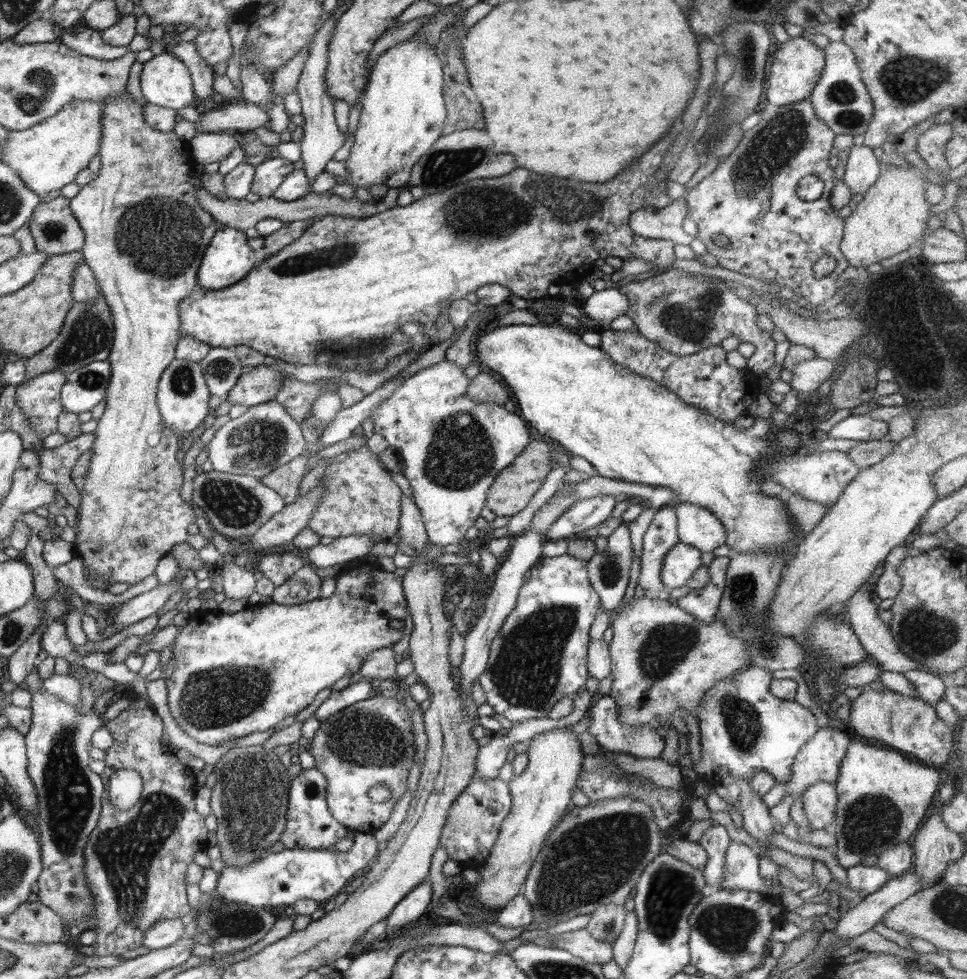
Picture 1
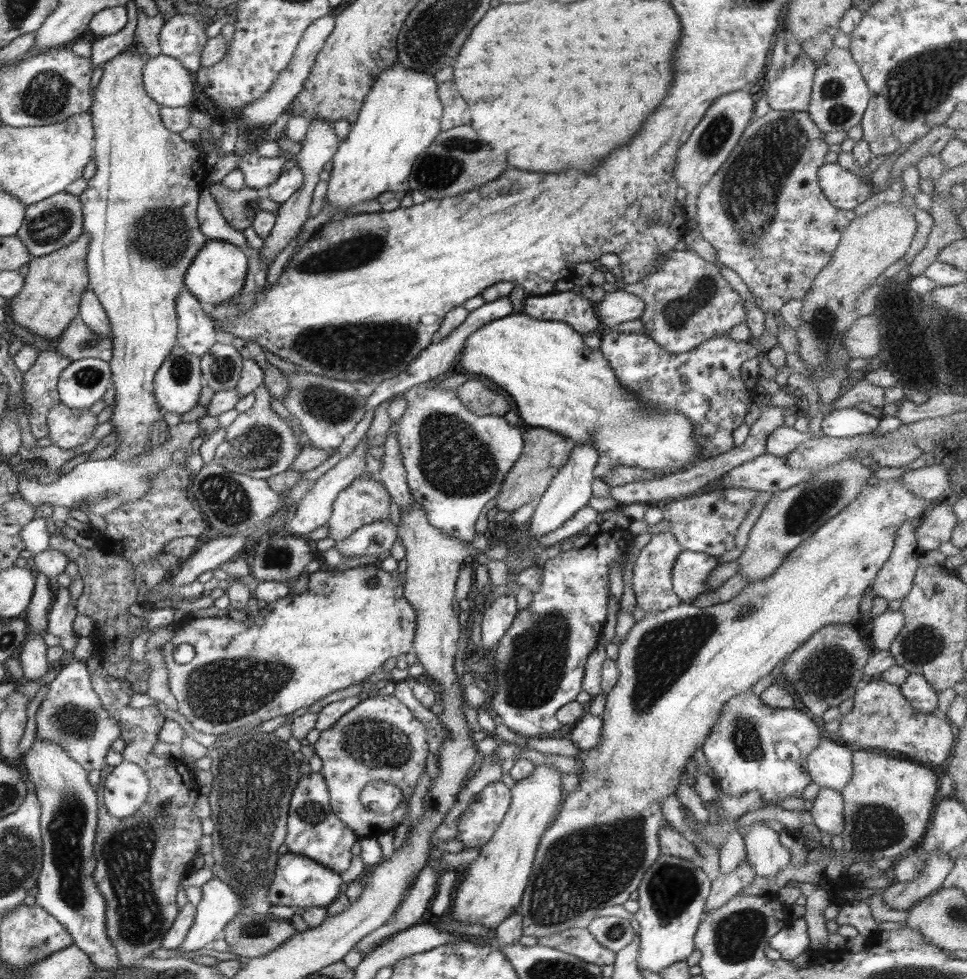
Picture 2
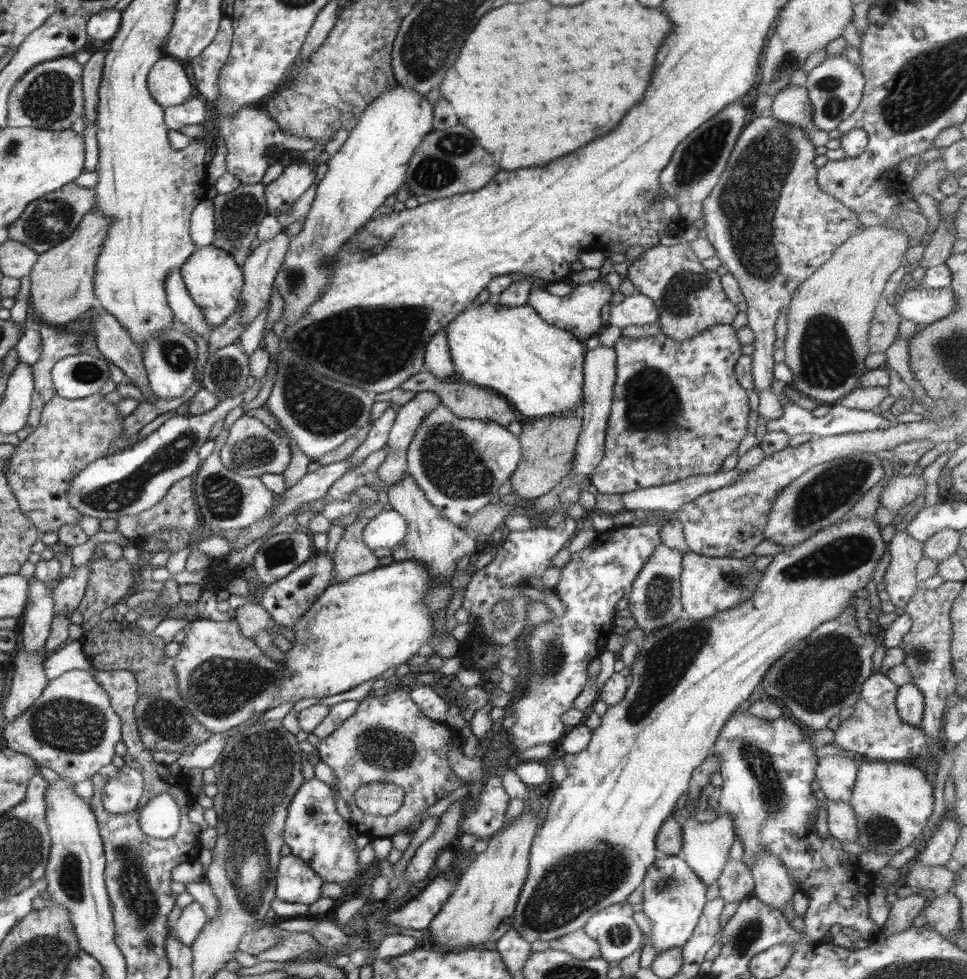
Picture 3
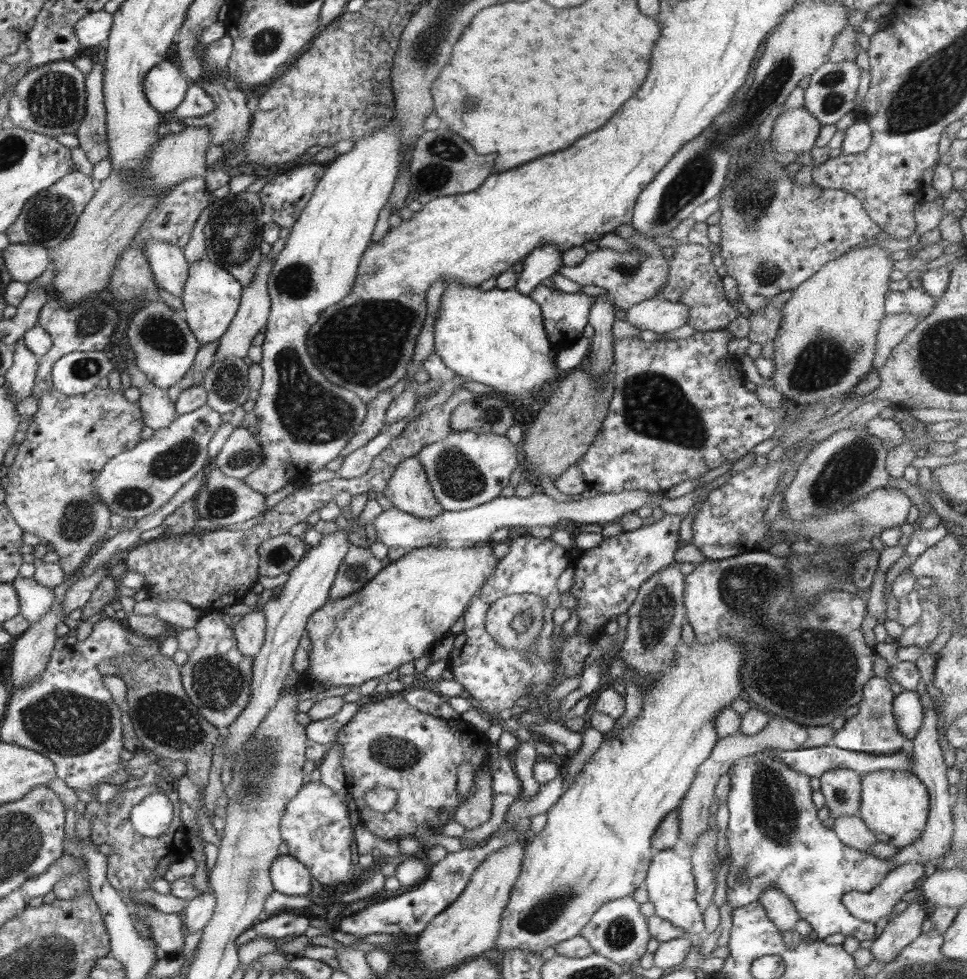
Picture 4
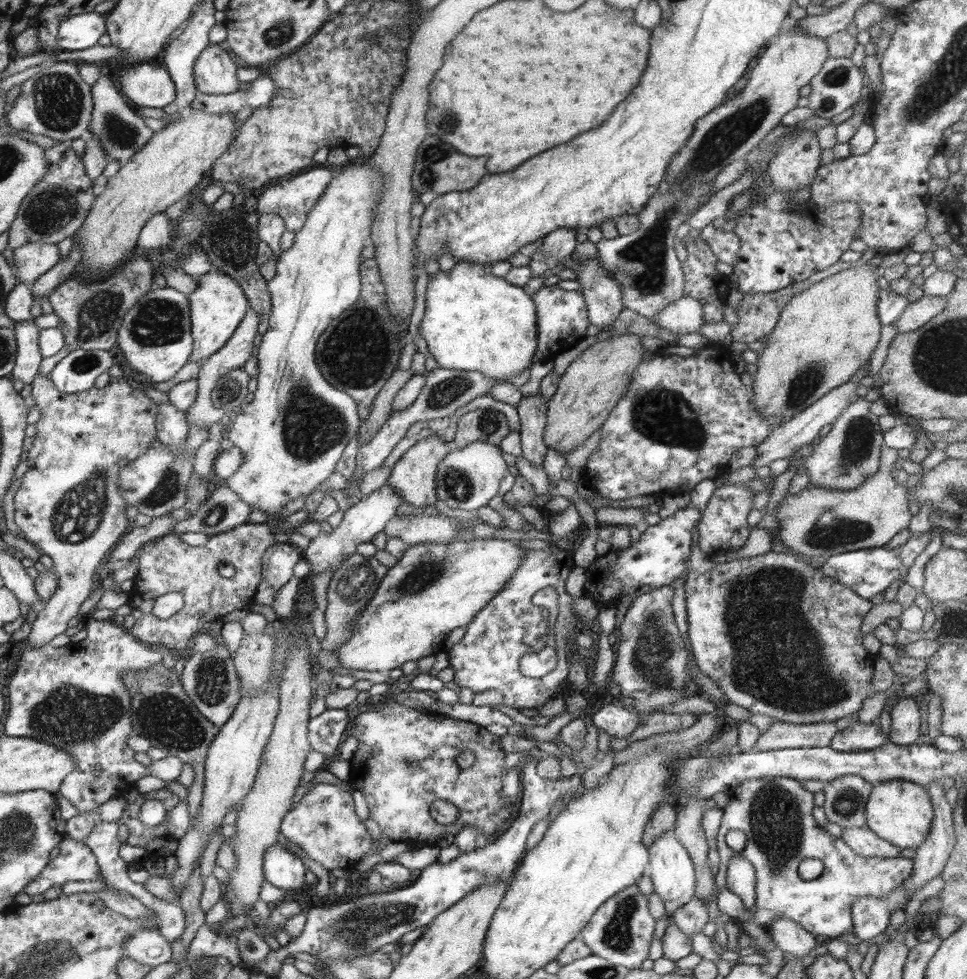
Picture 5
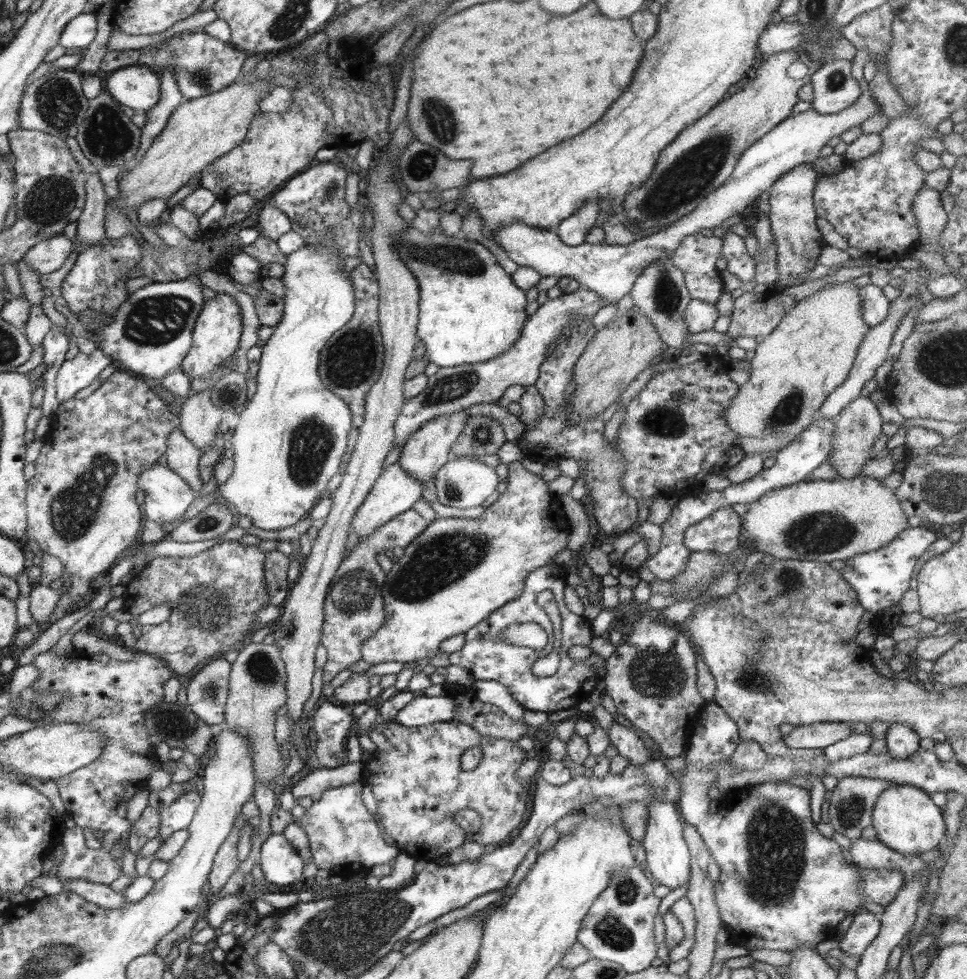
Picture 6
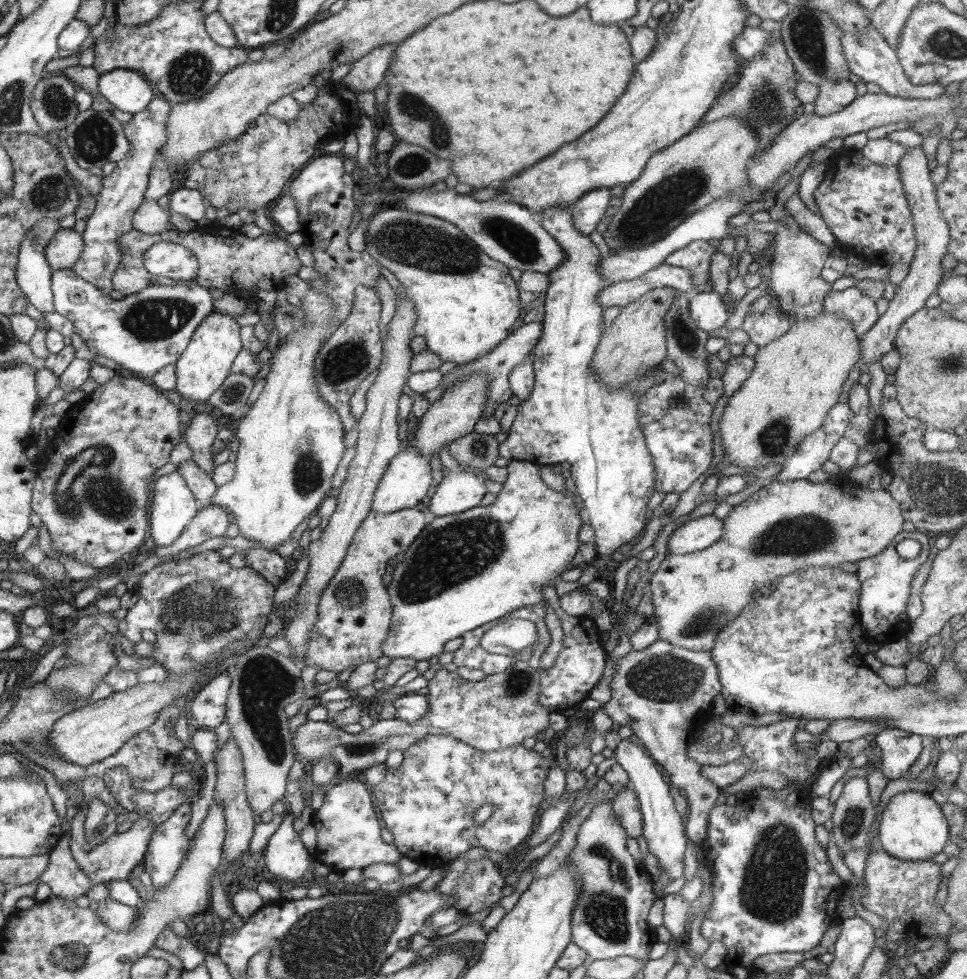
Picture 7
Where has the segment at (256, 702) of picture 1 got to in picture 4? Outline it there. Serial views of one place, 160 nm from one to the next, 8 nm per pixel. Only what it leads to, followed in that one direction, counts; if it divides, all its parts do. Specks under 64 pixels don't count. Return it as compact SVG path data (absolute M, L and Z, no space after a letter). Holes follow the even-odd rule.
M448 545L446 547L424 547L407 550L407 554L402 556L398 561L390 563L386 567L384 566L384 569L378 572L378 575L370 583L366 584L366 587L358 589L358 592L352 593L352 595L340 597L332 601L328 600L328 603L324 604L324 607L317 612L314 612L308 620L305 634L308 634L311 641L311 652L309 653L310 669L301 675L300 681L306 683L321 682L326 683L328 686L355 686L358 688L364 682L368 682L368 680L374 680L374 678L388 675L393 670L396 670L396 668L398 669L402 664L406 664L406 662L412 662L416 658L429 655L435 643L447 636L454 623L458 622L458 619L468 609L470 601L480 593L480 589L488 581L488 577L492 576L492 573L496 571L499 560L494 556L492 549L490 546L479 545L454 549L452 545ZM218 611L202 616L194 629L199 642L189 652L188 661L179 667L181 681L188 699L198 708L199 714L224 731L246 710L250 700L253 658L238 651L233 630Z

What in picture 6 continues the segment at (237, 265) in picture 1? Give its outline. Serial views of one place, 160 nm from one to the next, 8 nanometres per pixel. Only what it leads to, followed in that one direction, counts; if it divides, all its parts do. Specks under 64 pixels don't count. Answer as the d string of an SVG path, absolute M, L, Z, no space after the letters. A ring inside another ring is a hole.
M216 292L216 297L206 299L205 306L202 307L201 314L198 315L196 326L193 328L193 346L185 361L181 364L181 369L193 378L207 377L215 372L215 368L220 367L230 355L236 353L242 332L242 319L238 303L229 295Z

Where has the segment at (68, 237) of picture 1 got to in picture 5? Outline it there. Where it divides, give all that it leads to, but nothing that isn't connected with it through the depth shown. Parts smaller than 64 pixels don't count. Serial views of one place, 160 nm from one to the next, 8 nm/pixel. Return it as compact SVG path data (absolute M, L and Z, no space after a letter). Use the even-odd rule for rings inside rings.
M59 141L46 148L46 158L49 162L48 171L25 196L17 219L9 229L7 246L12 250L35 242L57 244L68 236L76 235L95 203L91 177L86 176L85 164L82 164L72 148Z

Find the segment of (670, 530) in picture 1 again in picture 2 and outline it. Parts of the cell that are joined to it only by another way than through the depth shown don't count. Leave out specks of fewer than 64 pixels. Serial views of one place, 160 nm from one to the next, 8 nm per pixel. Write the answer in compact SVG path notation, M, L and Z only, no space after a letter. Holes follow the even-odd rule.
M670 532L652 535L650 541L640 550L640 554L634 560L634 578L632 588L636 595L638 607L646 613L646 617L654 616L654 613L664 612L681 604L672 586L672 569L676 565L676 559L683 552L682 545Z

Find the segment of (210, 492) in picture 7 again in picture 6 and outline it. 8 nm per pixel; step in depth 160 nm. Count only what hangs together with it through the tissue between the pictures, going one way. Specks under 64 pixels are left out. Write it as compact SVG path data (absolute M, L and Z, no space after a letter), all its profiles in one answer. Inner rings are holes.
M180 427L170 433L166 449L167 465L174 472L180 473L197 493L203 486L199 471L201 453L201 450L184 436Z

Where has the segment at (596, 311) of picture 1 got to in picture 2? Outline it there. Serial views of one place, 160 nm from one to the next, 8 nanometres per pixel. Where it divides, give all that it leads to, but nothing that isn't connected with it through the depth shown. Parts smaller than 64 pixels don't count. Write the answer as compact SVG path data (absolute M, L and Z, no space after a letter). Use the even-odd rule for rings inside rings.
M624 290L606 293L604 299L595 305L599 319L605 326L615 329L622 322L640 319L646 308L640 297Z

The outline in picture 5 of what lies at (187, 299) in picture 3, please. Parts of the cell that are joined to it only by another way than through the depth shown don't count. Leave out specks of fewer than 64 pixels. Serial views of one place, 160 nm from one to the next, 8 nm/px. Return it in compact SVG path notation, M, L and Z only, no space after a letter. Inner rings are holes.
M164 212L150 218L150 222L142 228L137 240L136 252L150 257L152 252L165 248L172 242L172 226Z

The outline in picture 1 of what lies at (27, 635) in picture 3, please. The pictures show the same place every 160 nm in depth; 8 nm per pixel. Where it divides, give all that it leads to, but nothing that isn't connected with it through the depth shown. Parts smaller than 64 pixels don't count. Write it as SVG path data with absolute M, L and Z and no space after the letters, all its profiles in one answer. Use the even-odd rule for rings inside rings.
M37 668L25 676L25 687L32 694L29 706L32 720L29 731L24 734L28 745L28 771L38 795L37 827L45 863L36 892L41 903L49 905L68 928L74 921L86 920L95 907L85 877L85 847L96 828L106 784L102 776L86 770L90 762L88 742L100 726L119 716L131 701L122 697L108 707L102 717L95 711L81 715L44 687Z

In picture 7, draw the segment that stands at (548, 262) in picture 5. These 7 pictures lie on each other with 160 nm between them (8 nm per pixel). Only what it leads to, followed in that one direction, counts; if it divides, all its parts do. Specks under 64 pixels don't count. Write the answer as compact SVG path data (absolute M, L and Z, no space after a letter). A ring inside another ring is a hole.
M599 188L582 195L570 208L574 228L582 234L595 236L596 227L606 219L610 198L609 188Z

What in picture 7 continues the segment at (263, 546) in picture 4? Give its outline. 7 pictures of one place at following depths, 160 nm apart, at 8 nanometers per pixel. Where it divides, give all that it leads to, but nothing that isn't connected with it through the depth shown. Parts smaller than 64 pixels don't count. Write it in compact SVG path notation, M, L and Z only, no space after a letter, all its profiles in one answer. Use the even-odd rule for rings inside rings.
M260 546L245 549L244 556L248 567L254 569L262 579L274 587L278 588L280 584L286 582L286 558L283 556Z

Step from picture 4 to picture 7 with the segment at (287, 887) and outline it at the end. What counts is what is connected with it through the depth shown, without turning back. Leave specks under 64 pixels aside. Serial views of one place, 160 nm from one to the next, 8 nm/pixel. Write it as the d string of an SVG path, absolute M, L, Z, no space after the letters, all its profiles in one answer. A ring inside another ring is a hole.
M287 808L280 826L268 840L261 858L270 876L279 876L293 882L302 878L308 868L312 868L310 860L313 858L301 842L299 832L292 826L295 819L294 813Z

